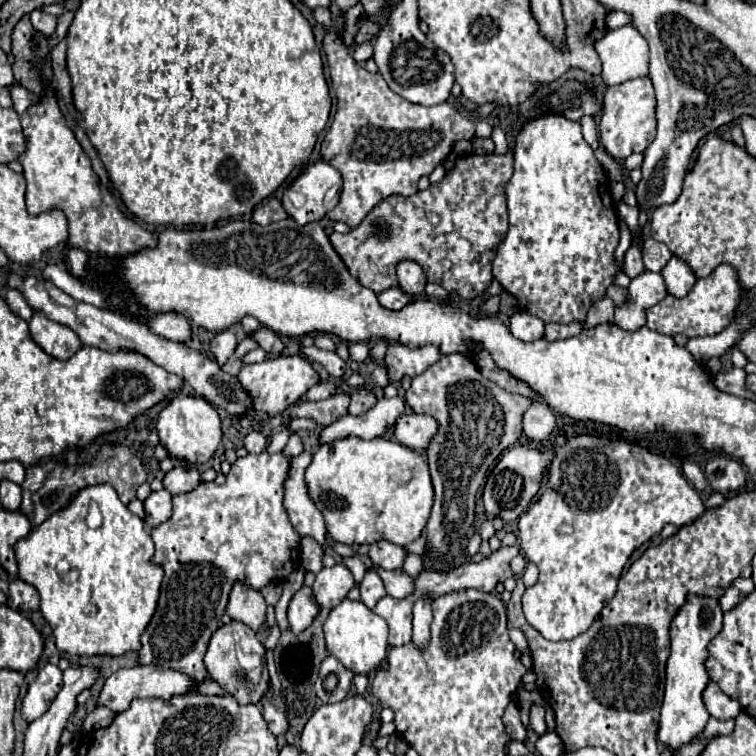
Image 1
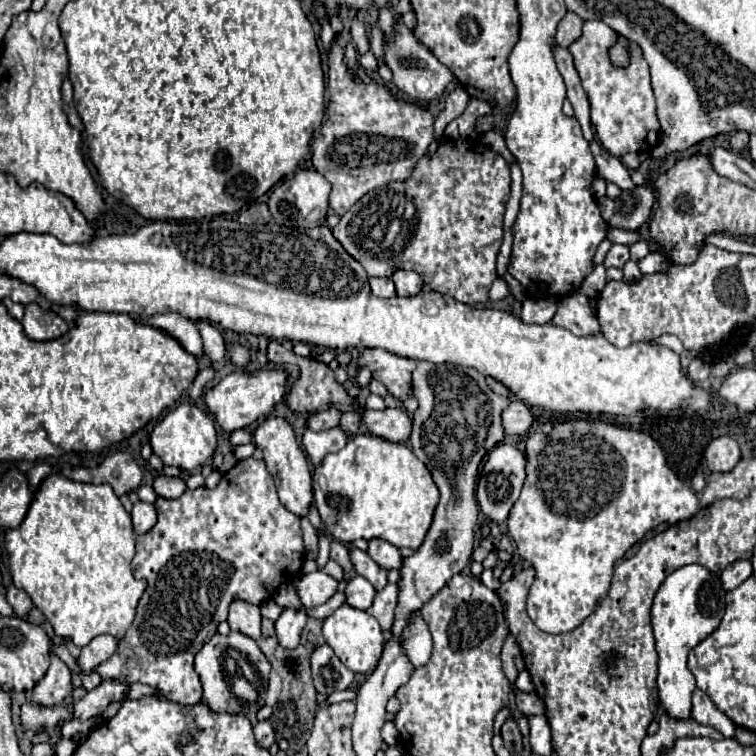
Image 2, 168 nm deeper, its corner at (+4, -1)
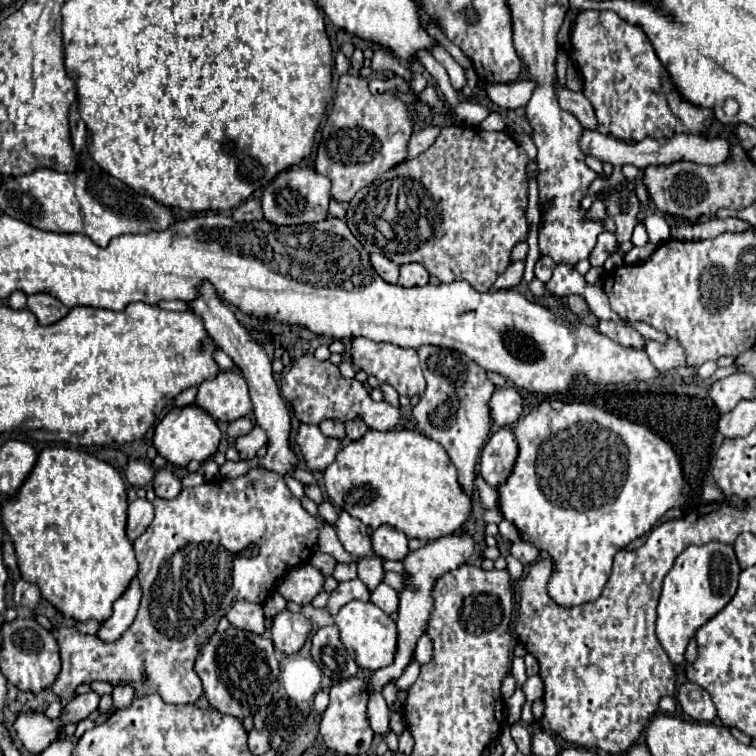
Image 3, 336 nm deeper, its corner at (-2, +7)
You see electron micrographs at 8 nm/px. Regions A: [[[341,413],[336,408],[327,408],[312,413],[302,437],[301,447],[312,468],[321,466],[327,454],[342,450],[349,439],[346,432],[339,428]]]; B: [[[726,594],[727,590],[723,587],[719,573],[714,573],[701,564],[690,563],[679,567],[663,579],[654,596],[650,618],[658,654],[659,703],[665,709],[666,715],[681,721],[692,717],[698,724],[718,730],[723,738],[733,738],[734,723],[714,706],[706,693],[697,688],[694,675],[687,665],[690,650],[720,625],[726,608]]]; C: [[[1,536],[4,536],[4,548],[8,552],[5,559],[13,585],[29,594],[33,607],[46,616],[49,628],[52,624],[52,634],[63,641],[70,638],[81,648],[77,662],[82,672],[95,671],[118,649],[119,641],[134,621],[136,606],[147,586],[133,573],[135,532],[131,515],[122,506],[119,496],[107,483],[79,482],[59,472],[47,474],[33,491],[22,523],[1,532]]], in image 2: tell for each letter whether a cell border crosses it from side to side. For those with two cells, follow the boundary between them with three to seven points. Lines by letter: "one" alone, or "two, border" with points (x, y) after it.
A: two, border (338, 427), (329, 427), (320, 431), (307, 428)
B: two, border (696, 688), (690, 694), (690, 717)
C: two, border (119, 640), (113, 634), (102, 633), (96, 635), (81, 649)

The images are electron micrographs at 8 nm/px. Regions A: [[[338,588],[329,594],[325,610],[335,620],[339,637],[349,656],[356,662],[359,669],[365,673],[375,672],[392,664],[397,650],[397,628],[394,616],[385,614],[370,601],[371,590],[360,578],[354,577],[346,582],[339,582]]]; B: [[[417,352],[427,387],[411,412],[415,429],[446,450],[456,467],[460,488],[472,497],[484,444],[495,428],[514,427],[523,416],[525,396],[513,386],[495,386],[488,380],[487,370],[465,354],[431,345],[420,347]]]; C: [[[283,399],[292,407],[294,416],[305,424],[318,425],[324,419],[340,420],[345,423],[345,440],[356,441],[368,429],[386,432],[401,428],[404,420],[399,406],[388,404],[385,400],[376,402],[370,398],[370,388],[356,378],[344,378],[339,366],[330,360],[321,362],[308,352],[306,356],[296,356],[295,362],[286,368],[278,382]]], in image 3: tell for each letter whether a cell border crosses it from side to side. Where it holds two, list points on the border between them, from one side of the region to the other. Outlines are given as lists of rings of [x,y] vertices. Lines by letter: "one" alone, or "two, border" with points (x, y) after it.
A: two, border (369, 601), (352, 599), (333, 617)
B: two, border (496, 386), (488, 400), (488, 412), (491, 415), (494, 428)
C: two, border (345, 423), (349, 419), (358, 416), (369, 428)

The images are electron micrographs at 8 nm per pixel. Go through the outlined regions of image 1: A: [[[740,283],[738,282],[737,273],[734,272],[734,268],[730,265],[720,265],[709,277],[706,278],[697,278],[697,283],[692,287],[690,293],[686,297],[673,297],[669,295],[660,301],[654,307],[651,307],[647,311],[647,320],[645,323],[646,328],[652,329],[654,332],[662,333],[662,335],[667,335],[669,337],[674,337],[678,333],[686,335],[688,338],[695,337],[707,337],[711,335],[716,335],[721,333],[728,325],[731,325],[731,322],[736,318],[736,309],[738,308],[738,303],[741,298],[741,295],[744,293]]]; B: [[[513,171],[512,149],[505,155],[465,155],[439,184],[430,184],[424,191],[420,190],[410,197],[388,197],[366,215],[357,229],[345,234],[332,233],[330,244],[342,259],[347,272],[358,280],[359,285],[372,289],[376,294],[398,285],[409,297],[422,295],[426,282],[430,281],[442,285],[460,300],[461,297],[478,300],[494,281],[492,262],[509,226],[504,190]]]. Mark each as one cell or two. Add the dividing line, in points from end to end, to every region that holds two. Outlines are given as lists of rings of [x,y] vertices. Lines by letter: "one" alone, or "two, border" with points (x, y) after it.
A: one
B: two, border (427, 280), (421, 268), (413, 260), (406, 258), (395, 267), (396, 284)

